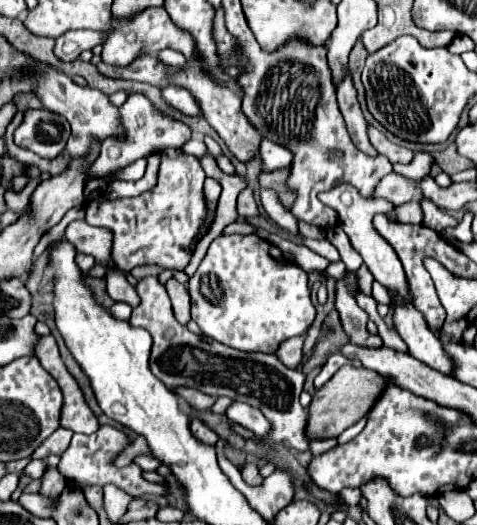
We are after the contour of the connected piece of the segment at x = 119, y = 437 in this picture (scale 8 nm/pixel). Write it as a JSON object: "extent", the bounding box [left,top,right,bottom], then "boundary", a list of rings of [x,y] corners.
{"extent":[57,424,169,498],"boundary":[[[105,424],[105,426],[101,426],[95,434],[89,434],[89,436],[85,436],[85,434],[75,434],[73,440],[71,440],[71,446],[61,454],[61,460],[59,460],[59,466],[57,466],[57,468],[59,468],[59,472],[63,474],[63,478],[67,480],[67,484],[69,484],[69,486],[75,486],[75,488],[79,488],[79,490],[85,490],[85,488],[89,488],[89,486],[115,484],[115,486],[123,488],[127,494],[131,494],[133,498],[143,498],[143,496],[147,496],[147,494],[167,496],[169,490],[167,490],[165,486],[161,486],[161,484],[151,484],[151,482],[147,482],[147,480],[143,478],[143,470],[141,470],[135,462],[131,462],[131,464],[127,464],[127,466],[123,466],[123,468],[117,468],[117,466],[113,464],[115,458],[117,458],[127,446],[131,446],[131,444],[133,444],[133,440],[131,440],[125,432],[121,432],[121,430]]]}

